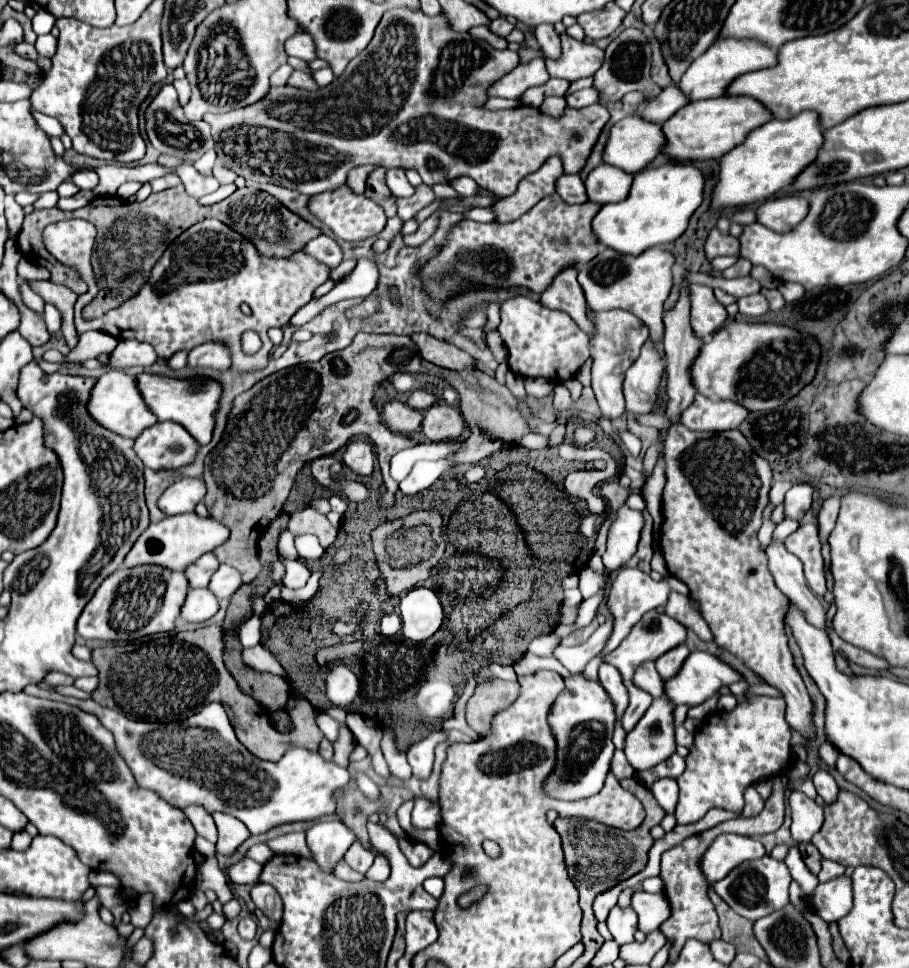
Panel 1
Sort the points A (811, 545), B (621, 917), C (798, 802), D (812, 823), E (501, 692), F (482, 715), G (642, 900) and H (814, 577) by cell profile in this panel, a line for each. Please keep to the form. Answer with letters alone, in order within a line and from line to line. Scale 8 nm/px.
A H
B
C D
E F
G

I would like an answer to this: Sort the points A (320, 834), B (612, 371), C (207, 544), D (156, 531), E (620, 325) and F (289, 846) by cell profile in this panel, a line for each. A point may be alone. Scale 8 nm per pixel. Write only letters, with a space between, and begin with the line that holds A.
A
B E
C D
F

